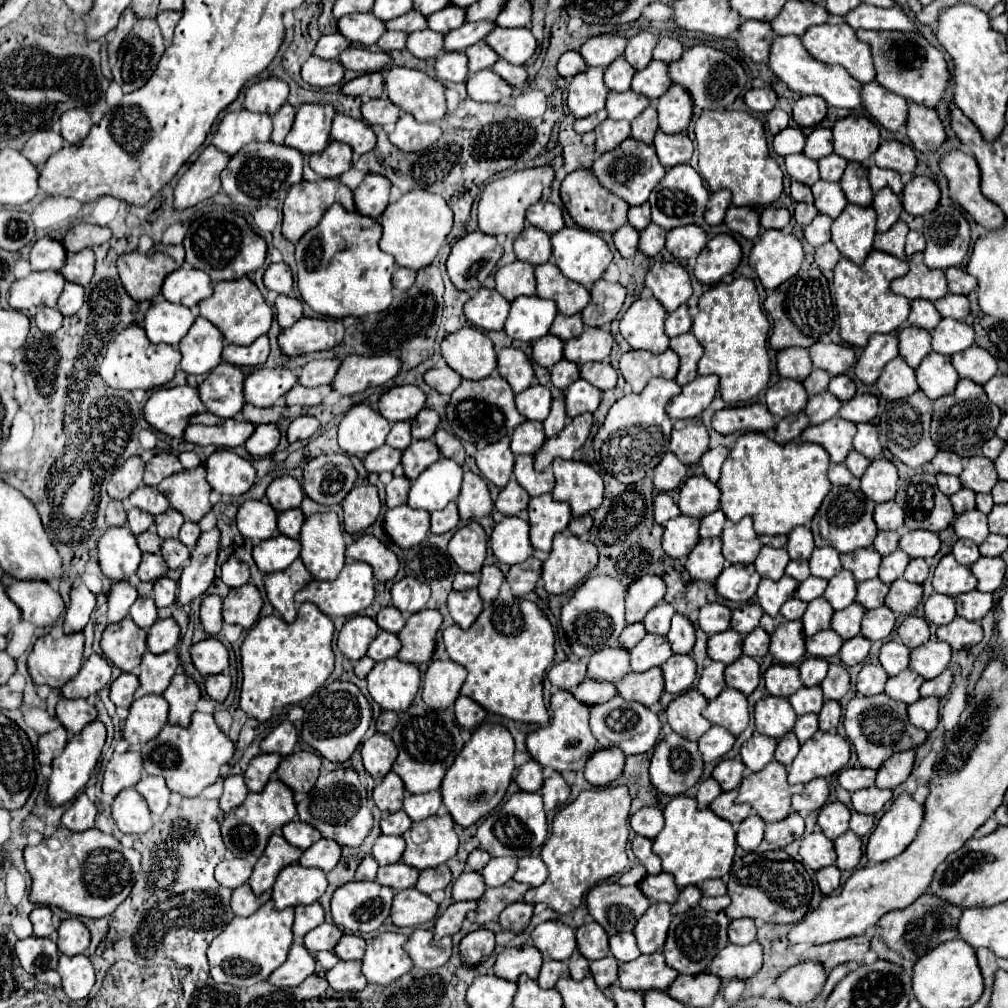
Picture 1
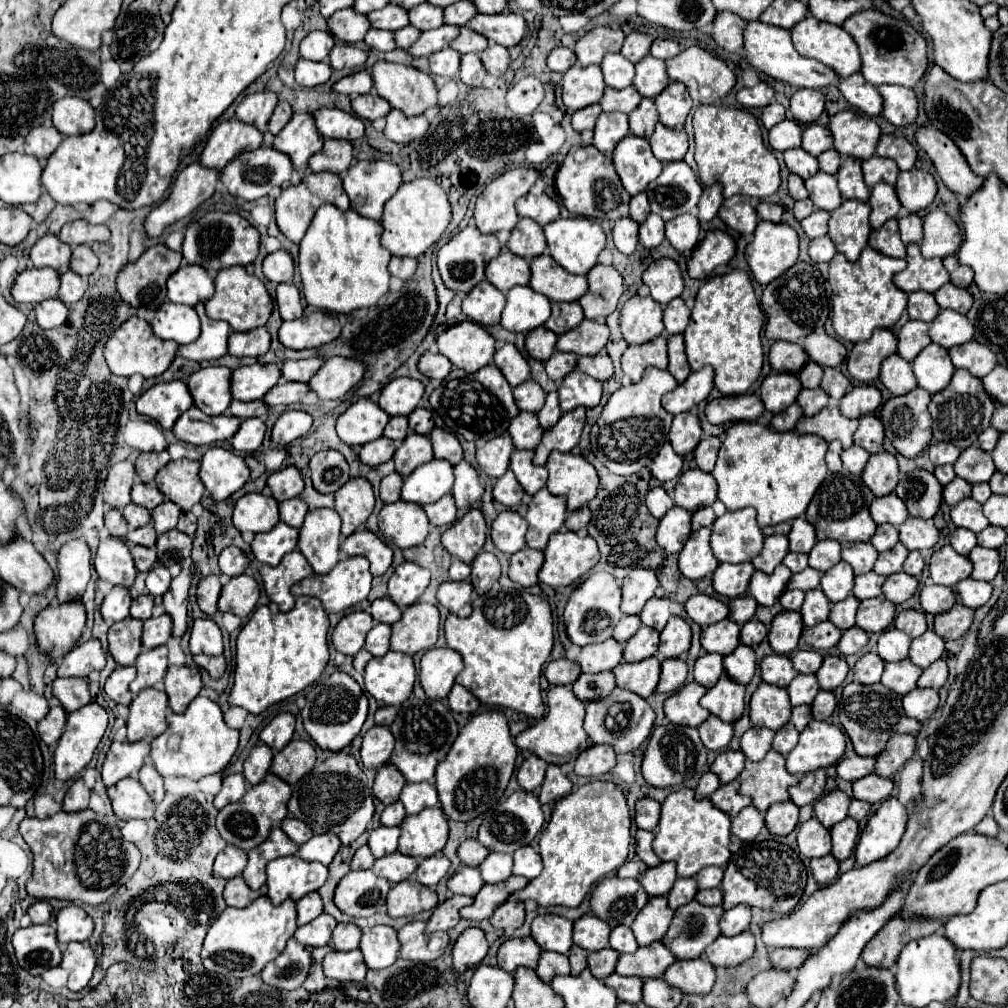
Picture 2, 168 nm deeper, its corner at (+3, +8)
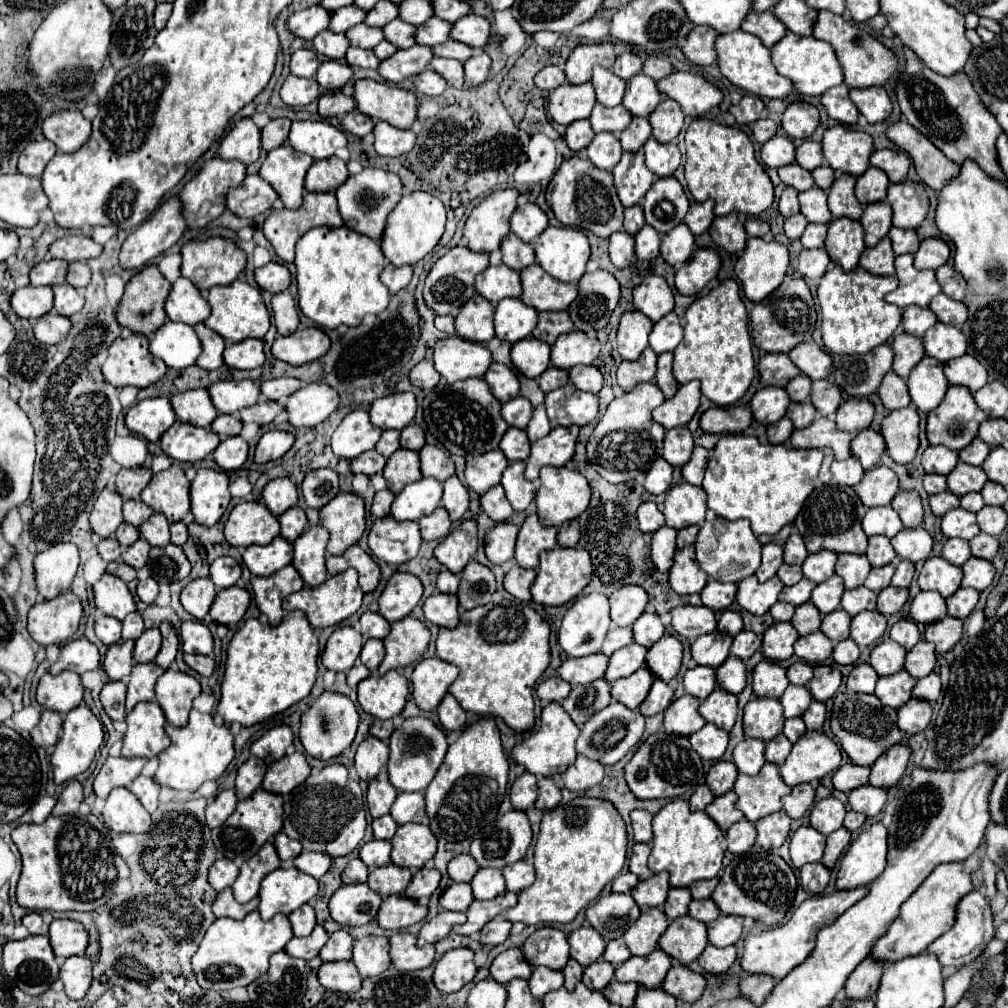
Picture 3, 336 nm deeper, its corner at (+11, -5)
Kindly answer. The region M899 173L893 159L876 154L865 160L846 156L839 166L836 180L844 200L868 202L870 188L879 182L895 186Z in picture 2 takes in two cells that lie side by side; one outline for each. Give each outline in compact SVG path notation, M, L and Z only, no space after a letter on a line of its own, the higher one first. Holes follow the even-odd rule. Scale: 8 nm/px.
M874 154L871 158L862 160L862 172L867 187L872 188L879 182L895 186L900 170L893 159Z
M843 157L836 180L844 200L868 202L870 188L863 179L862 160L856 157Z

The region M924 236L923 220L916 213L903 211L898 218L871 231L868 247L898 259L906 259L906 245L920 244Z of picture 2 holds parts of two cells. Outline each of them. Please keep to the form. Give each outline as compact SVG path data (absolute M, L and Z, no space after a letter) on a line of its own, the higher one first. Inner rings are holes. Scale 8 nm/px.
M903 211L897 218L900 239L905 245L908 243L920 244L924 236L923 220L916 213Z
M897 218L885 222L882 227L871 231L868 247L898 259L906 259L906 245L901 242Z

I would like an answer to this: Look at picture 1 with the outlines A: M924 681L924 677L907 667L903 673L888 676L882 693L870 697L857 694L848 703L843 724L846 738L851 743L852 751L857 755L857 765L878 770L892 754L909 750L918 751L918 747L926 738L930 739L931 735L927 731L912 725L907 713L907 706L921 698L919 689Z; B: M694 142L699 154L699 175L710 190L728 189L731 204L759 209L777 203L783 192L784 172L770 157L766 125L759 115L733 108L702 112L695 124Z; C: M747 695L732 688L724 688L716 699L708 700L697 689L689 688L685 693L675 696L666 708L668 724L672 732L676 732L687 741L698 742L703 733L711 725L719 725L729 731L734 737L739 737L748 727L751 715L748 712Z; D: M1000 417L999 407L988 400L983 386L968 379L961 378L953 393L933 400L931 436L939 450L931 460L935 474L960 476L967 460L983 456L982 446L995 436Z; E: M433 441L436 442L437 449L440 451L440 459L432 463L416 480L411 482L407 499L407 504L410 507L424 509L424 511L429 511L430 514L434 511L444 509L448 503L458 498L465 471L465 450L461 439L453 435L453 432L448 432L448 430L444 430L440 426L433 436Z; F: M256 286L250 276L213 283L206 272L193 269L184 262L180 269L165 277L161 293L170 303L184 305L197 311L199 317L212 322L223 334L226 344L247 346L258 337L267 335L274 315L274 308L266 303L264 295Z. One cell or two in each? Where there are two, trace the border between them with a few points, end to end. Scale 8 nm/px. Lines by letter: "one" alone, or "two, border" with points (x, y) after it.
A: two, border (882, 692), (896, 700), (900, 700), (906, 706)
B: one
C: two, border (709, 700), (702, 711), (702, 715), (713, 723)
D: two, border (939, 450), (955, 452), (965, 461)
E: two, border (440, 456), (451, 458), (463, 467)
F: two, border (214, 283), (211, 293), (196, 305), (196, 310)

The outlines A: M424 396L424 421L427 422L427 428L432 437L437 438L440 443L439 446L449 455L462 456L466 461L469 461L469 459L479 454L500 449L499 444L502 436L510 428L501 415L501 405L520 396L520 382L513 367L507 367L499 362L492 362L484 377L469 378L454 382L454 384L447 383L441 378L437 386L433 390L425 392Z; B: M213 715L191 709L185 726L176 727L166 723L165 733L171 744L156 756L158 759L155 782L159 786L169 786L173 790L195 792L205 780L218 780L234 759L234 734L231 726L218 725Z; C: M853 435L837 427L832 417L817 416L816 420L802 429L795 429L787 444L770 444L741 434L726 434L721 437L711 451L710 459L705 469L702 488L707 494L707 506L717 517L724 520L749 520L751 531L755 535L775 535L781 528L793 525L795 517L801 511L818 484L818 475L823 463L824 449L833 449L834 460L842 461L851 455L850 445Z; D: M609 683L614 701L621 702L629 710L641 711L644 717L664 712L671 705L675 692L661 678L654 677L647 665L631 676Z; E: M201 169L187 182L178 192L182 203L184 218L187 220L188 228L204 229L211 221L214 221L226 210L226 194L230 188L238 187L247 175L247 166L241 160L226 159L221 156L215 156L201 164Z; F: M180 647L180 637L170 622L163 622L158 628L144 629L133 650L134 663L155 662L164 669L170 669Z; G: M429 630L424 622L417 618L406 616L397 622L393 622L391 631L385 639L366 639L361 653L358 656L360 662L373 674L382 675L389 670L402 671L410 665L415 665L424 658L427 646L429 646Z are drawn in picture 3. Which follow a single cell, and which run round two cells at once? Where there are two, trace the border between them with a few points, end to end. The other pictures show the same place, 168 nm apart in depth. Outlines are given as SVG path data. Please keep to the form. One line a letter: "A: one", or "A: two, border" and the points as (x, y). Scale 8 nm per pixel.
A: two, border (484, 377), (483, 379), (492, 395), (501, 404)
B: one
C: two, border (787, 444), (795, 448), (823, 449)
D: two, border (656, 679), (650, 685), (638, 709)
E: one
F: two, border (159, 627), (161, 644), (154, 661)
G: two, border (383, 639), (385, 653), (378, 665), (377, 673)

